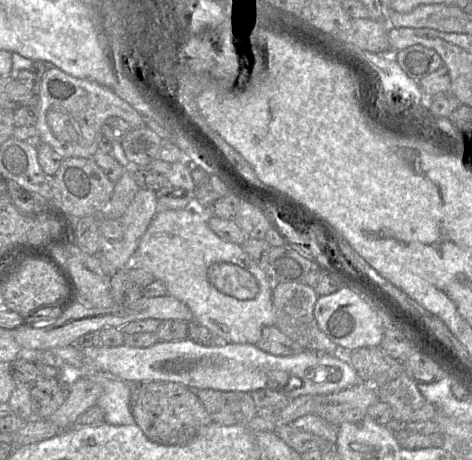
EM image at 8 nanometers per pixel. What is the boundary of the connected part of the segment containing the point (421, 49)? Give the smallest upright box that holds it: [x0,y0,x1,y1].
[395,44,442,81]

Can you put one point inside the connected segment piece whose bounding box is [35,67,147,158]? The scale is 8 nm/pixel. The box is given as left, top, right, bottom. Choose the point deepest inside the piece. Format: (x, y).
(71, 112)

